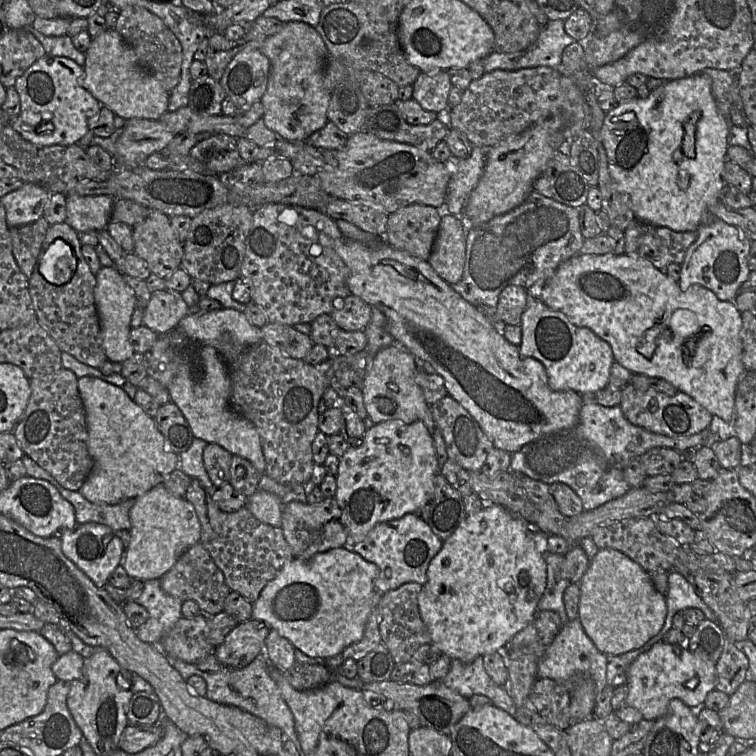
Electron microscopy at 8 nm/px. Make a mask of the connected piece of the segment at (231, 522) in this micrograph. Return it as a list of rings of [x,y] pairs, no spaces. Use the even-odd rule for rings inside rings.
[[[192,478],[184,498],[193,505],[199,519],[199,543],[223,572],[230,591],[239,593],[253,604],[265,585],[294,558],[282,528],[259,521],[245,506],[234,512],[220,510],[211,494],[195,478]]]

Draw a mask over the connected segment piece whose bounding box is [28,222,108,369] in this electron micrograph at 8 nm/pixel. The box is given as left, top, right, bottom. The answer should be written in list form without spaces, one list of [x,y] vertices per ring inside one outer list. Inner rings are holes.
[[[65,222],[50,225],[44,241],[45,244],[48,244],[54,240],[62,240],[74,249],[77,268],[69,282],[57,286],[44,279],[40,274],[37,262],[28,280],[29,294],[36,319],[46,329],[62,352],[67,352],[80,362],[99,369],[108,358],[102,347],[100,320],[95,305],[96,276],[91,272],[82,254],[82,243],[77,231]]]

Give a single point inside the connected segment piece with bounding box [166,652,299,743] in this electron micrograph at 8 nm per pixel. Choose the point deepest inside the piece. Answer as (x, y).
(251, 689)

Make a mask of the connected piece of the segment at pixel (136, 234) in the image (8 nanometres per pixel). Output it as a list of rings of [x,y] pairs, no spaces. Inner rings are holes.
[[[153,210],[140,224],[133,227],[133,253],[143,259],[151,273],[169,278],[181,267],[183,243],[171,226],[170,217]]]

